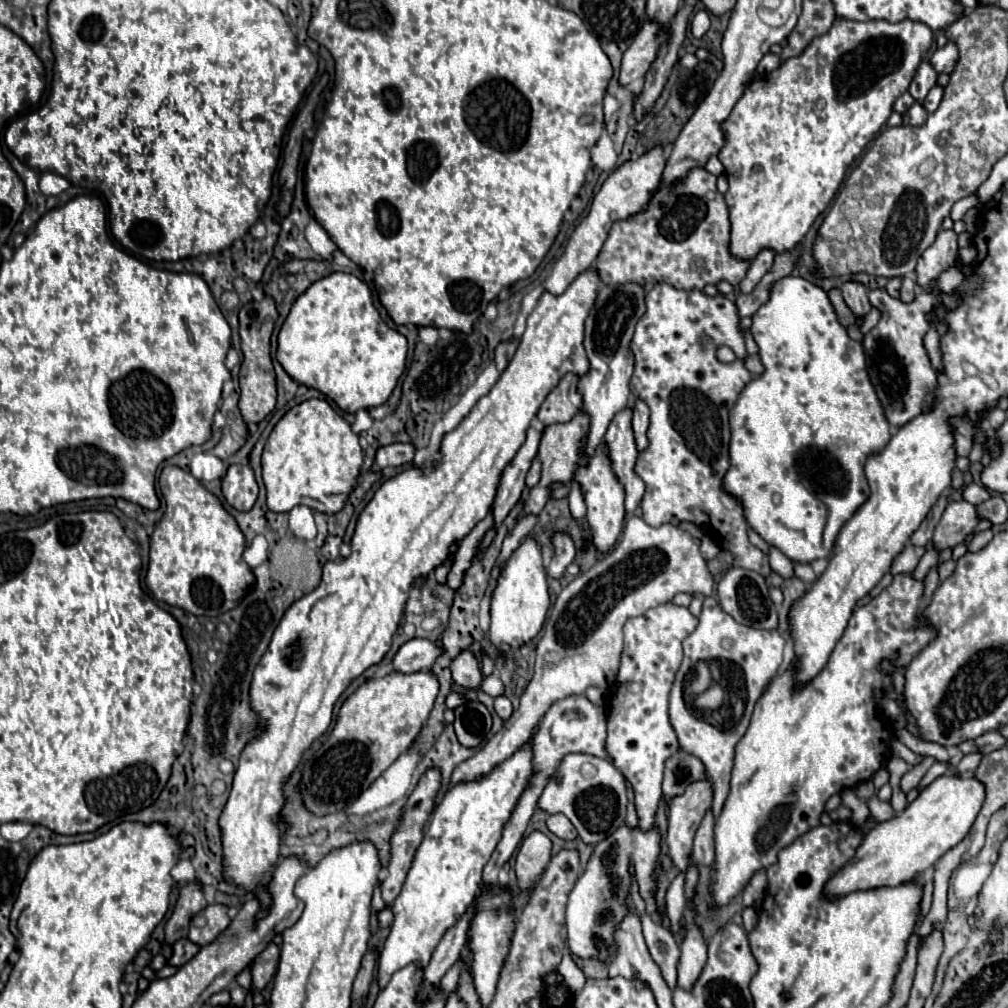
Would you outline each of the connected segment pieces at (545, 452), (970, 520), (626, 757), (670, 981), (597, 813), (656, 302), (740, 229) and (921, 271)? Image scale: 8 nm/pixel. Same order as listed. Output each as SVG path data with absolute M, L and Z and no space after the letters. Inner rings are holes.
M577 413L569 423L559 423L559 425L549 425L545 427L545 433L541 437L541 445L539 445L539 461L543 465L541 471L541 481L537 483L537 487L533 487L529 491L529 499L523 503L523 515L537 515L545 503L551 499L551 485L553 483L561 483L567 485L579 465L579 457L581 457L581 449L583 449L583 439L589 431L589 417L585 413Z
M953 501L947 505L935 535L933 543L939 551L947 547L955 547L963 543L963 539L977 527L979 517L977 517L977 507L967 503L967 501Z
M663 603L649 609L645 615L629 619L625 625L625 645L621 653L621 667L617 673L617 683L609 691L609 715L607 715L607 751L613 757L613 765L631 781L635 791L635 807L639 815L639 827L649 829L655 823L655 811L661 801L661 781L665 761L679 751L677 735L669 723L669 691L675 673L683 659L683 639L697 627L697 617L689 613L687 607L673 603Z
M633 885L633 903L635 903L635 907L641 911L639 917L643 917L643 919L641 919L641 923L643 923L643 935L645 935L647 947L649 947L649 951L651 951L651 957L653 957L655 963L661 967L661 973L663 973L667 985L669 985L671 989L675 989L675 985L677 985L679 947L677 947L673 935L671 935L667 929L655 925L653 919L645 913L645 903L643 903L643 899L641 899L639 893L637 893L637 885Z
M569 753L561 759L555 779L551 779L543 795L537 801L539 809L545 813L563 813L577 829L579 837L585 843L597 843L613 831L613 827L619 827L625 821L625 809L627 809L627 791L623 783L623 775L605 759L585 753Z
M657 283L645 295L647 311L639 319L633 339L629 343L635 357L635 373L631 377L631 389L635 397L641 397L651 411L651 423L647 429L649 447L639 453L635 463L635 473L645 483L645 495L641 501L641 511L645 523L659 527L663 523L677 525L681 521L695 523L705 535L709 535L717 547L733 555L733 567L751 569L763 577L771 573L769 557L759 551L747 539L747 521L739 501L721 489L721 479L729 469L729 411L737 401L737 395L751 381L749 371L743 365L747 357L743 333L739 331L737 307L725 295L707 297L701 291L681 291L669 287L667 283ZM709 335L713 341L707 347L699 345L699 337ZM727 345L737 355L733 363L721 363L717 359L717 349Z
M837 19L833 23L833 27L817 37L803 53L801 57L791 57L787 59L779 69L755 77L743 91L743 95L739 97L739 101L735 103L735 107L731 109L729 117L721 123L723 135L725 135L725 145L719 151L719 159L725 167L725 175L729 181L729 191L725 193L725 201L729 205L729 221L731 221L731 251L733 255L737 255L737 259L753 259L753 255L757 255L757 251L761 251L761 247L773 247L773 251L791 251L799 245L799 241L805 237L805 233L809 231L809 227L813 225L813 221L817 219L817 215L831 203L831 199L835 197L849 165L855 161L855 157L861 155L861 151L867 147L867 143L875 137L875 133L885 125L885 121L889 119L889 115L893 113L893 103L899 95L903 95L909 89L909 83L919 67L919 63L923 61L923 55L929 51L933 43L933 31L919 21L899 21L899 23L889 23L889 21L847 21L847 19Z
M941 229L931 247L917 261L917 285L921 289L933 289L933 279L957 261L957 233L953 229Z

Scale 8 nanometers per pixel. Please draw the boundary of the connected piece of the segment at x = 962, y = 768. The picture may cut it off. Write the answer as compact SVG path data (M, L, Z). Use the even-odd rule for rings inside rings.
M969 753L961 759L961 763L953 769L955 773L963 775L963 773L973 773L977 767L979 767L979 761L983 759L983 753Z

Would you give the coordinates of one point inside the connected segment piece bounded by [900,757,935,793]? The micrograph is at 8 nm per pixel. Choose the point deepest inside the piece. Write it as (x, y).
(911, 779)

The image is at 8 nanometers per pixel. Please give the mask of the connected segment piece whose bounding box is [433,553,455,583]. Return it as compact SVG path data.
M451 553L451 555L449 555L449 557L447 557L447 559L443 561L443 563L441 563L443 567L439 565L439 567L435 569L435 573L433 573L433 575L435 575L435 579L437 579L439 583L445 583L445 581L447 581L447 575L449 575L449 571L451 571L451 565L453 565L453 559L455 559L455 555Z

